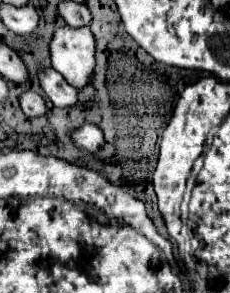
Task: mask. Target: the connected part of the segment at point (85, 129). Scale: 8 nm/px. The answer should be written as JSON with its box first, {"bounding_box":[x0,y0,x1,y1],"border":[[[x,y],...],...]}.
{"bounding_box":[72,123,104,153],"border":[[[84,123],[80,129],[76,129],[72,133],[72,139],[80,149],[86,149],[90,153],[96,153],[104,145],[102,131],[96,125],[90,125],[90,123]]]}

